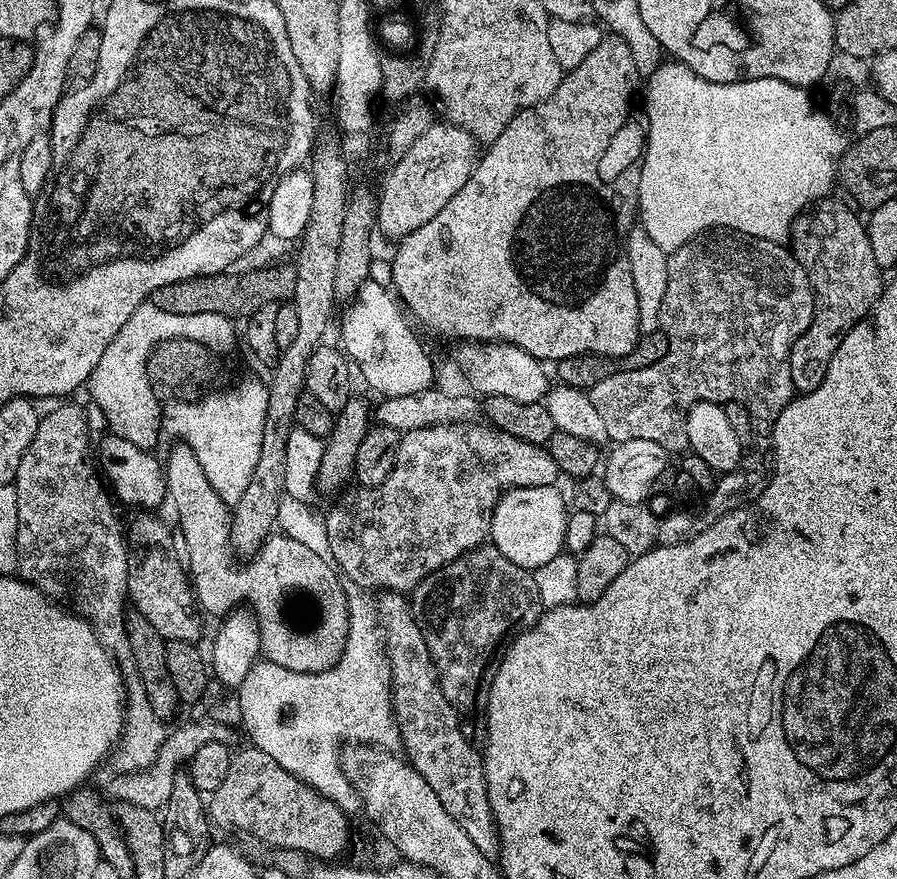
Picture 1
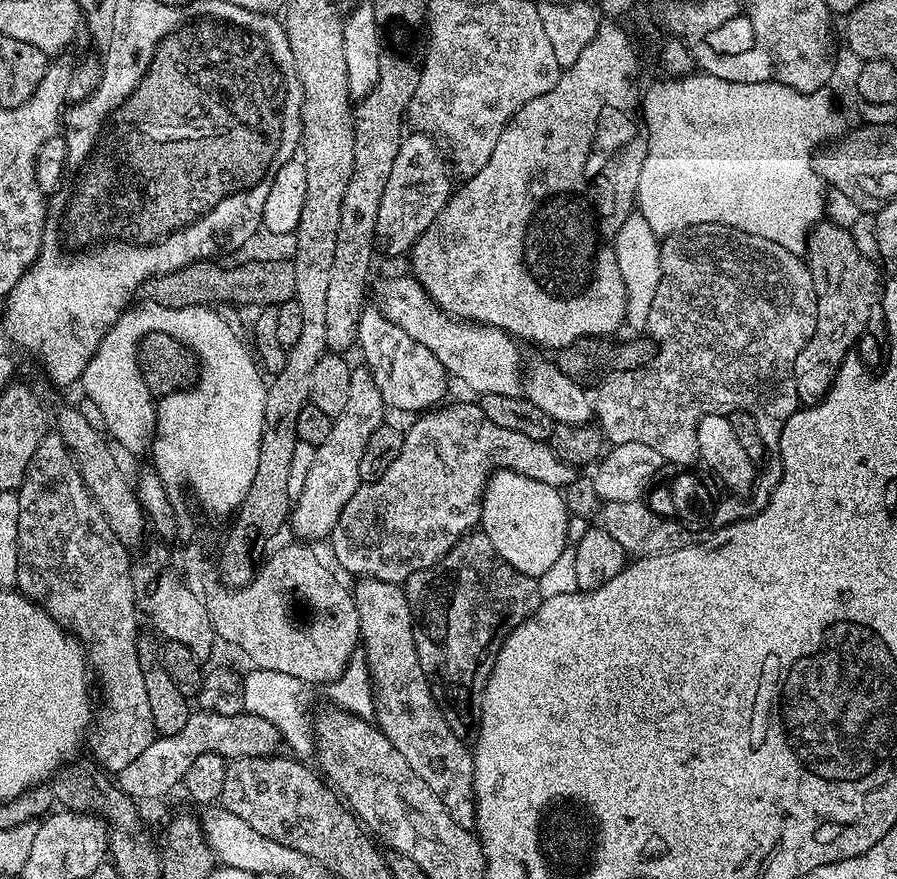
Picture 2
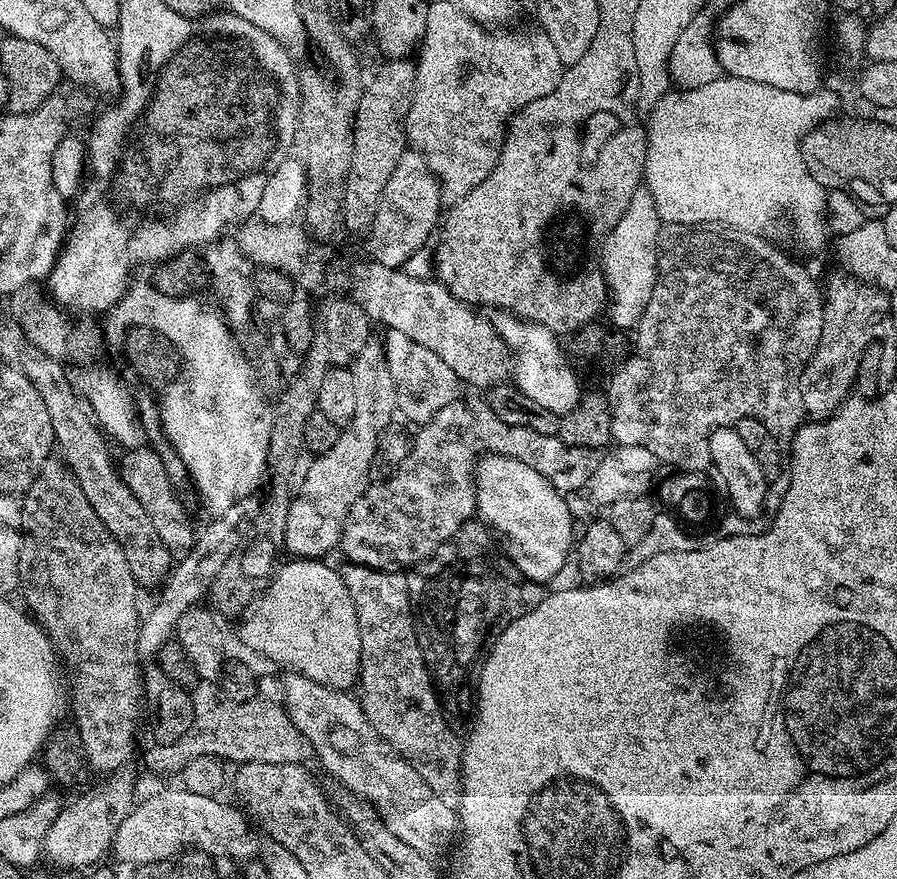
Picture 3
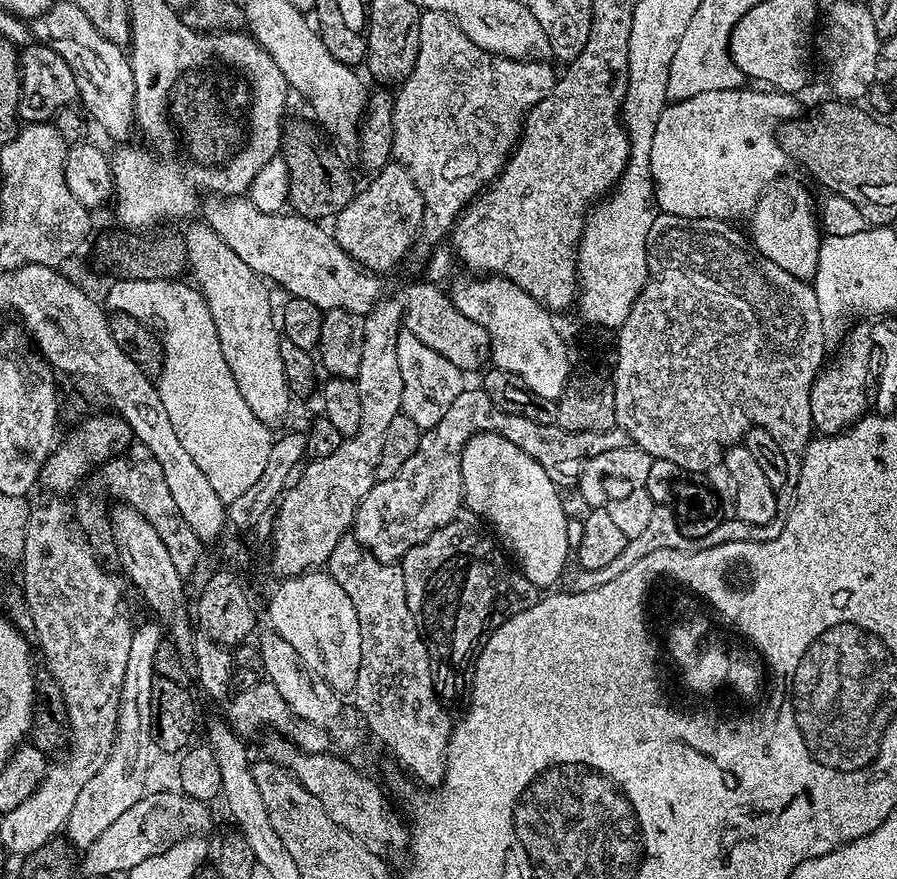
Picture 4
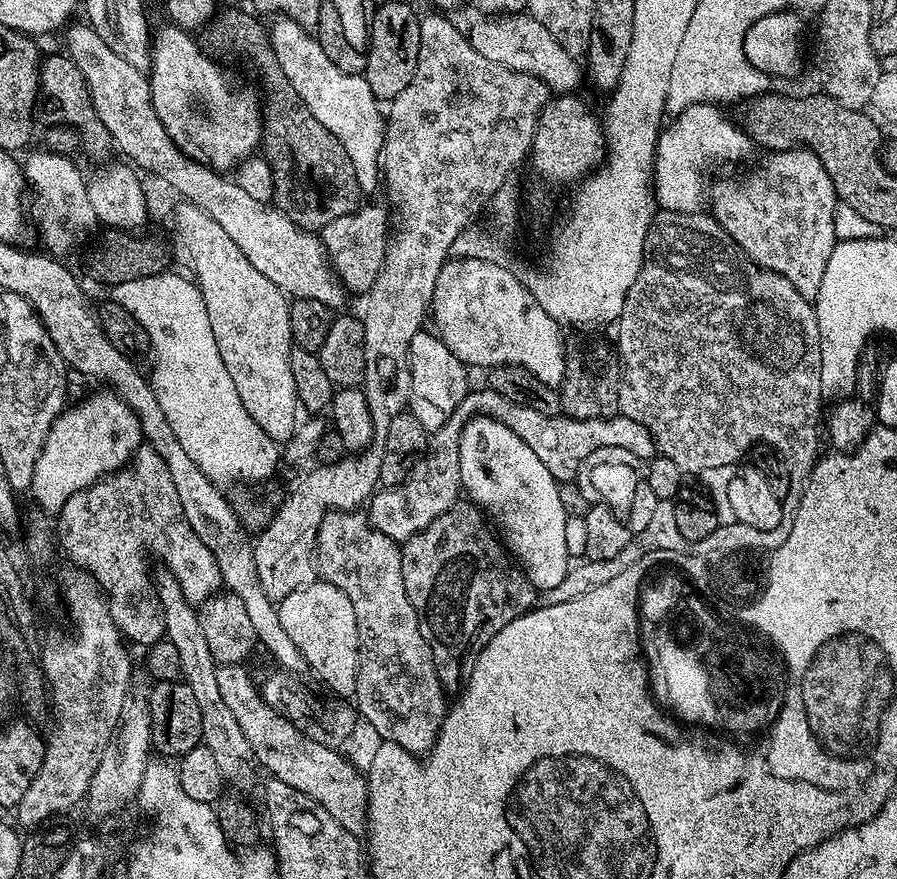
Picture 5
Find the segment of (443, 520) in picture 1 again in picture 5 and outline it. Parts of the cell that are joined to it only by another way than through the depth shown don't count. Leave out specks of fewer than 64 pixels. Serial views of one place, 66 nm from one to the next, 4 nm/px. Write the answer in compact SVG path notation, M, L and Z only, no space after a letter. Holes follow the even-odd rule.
M481 386L480 389L470 390L462 398L462 402L450 414L450 418L437 432L428 437L428 451L416 461L416 465L408 472L408 477L401 484L384 486L371 497L366 508L369 524L376 531L386 534L386 538L397 542L409 540L414 534L426 530L434 518L438 518L452 505L457 503L456 491L461 491L462 485L458 479L460 463L460 435L468 420L476 416L489 416L501 420L550 470L550 474L558 482L571 481L574 476L574 466L580 464L588 455L594 454L606 446L618 446L619 449L630 450L640 462L647 462L657 455L656 443L642 426L642 422L634 422L634 418L614 415L610 418L586 418L575 420L563 414L547 416L538 414L538 410L530 410L530 406L522 406L518 402L510 402L510 398L502 398L502 394L493 388Z

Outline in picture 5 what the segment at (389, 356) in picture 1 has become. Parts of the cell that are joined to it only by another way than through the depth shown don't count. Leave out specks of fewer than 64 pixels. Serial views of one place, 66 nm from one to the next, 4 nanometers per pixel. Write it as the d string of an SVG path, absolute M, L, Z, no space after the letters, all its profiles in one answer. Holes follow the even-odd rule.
M421 330L408 343L408 369L412 385L407 411L412 412L418 422L422 422L428 433L437 432L470 391L469 369L432 330Z

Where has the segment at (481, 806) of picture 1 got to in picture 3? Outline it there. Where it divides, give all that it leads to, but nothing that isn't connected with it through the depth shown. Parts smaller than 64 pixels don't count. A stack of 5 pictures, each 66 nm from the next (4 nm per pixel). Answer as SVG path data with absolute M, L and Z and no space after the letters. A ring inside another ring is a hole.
M345 563L342 575L346 582L346 590L350 590L350 598L354 602L354 610L358 614L358 630L362 650L360 651L360 679L358 688L364 693L359 693L358 699L364 708L366 718L378 734L386 742L390 742L393 750L418 774L422 774L422 782L446 802L446 806L456 808L460 803L462 781L460 779L460 757L462 755L461 737L456 737L453 725L444 714L440 700L432 682L432 676L424 661L424 655L418 642L416 633L416 619L412 617L412 607L408 597L408 577L403 571L383 572L377 568L367 568L361 564Z

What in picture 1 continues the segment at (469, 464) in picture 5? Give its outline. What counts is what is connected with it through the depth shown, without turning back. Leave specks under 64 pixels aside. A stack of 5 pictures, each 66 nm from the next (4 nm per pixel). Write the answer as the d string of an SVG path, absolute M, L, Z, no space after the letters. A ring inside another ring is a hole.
M556 486L509 488L491 508L490 543L493 548L506 554L514 566L535 570L565 551L564 539L570 508L566 496L558 489Z

